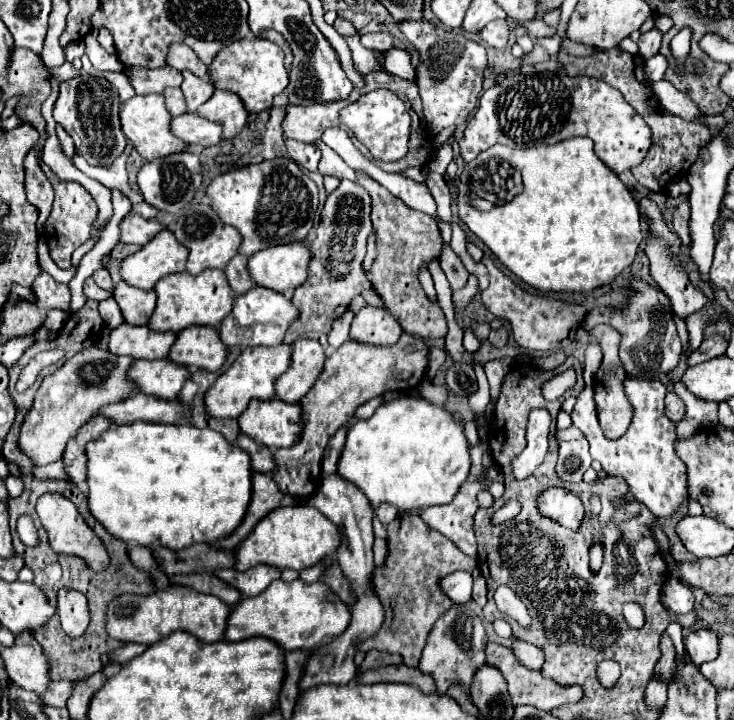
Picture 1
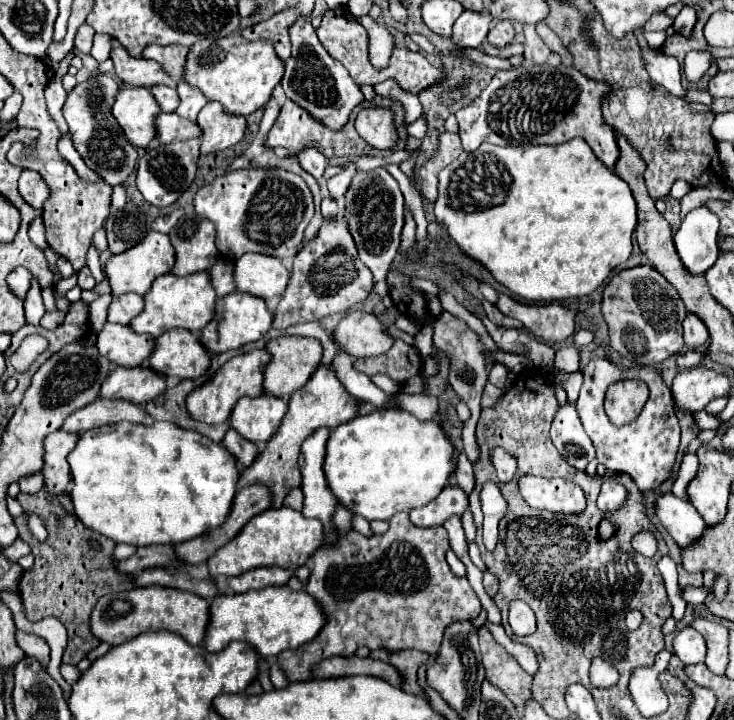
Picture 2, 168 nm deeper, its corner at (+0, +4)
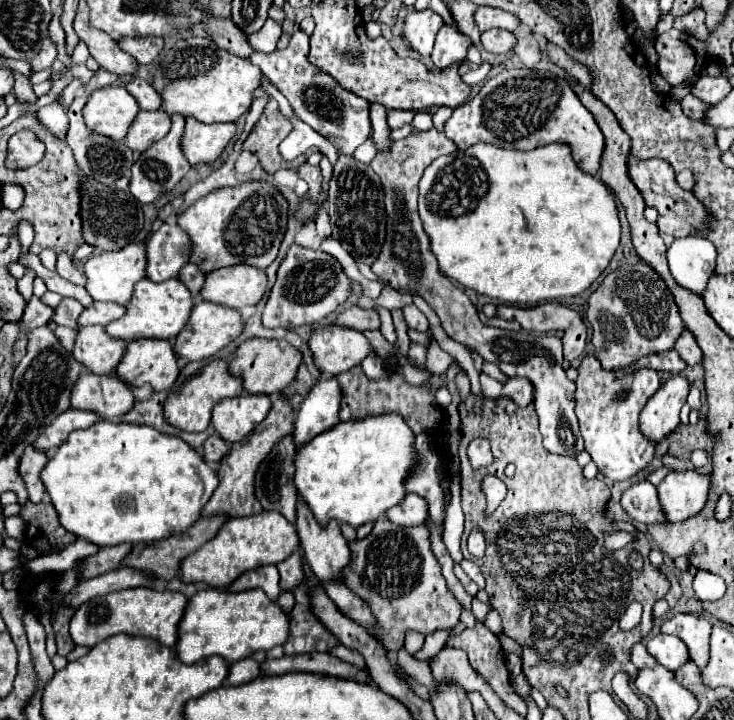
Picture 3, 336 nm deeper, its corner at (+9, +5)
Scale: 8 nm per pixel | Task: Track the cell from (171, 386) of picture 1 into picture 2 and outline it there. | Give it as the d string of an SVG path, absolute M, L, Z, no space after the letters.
M114 367L108 379L100 387L102 399L122 399L146 407L164 391L164 377L156 375L148 367Z

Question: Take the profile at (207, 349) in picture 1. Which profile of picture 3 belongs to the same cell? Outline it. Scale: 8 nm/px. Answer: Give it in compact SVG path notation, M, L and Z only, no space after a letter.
M147 338L127 344L127 352L115 372L129 386L143 386L147 382L155 392L161 392L175 384L181 368L169 340Z

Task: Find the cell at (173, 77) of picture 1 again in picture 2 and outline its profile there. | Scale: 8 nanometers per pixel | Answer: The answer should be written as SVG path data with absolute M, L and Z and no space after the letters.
M112 41L110 59L114 61L114 75L126 85L152 87L152 85L164 83L164 85L176 87L176 81L170 75L166 75L156 61L136 59L136 57L128 55L128 51L116 41Z

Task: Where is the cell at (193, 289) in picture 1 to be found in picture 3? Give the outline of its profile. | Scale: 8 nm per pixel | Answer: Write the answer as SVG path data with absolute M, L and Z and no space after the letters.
M143 278L135 284L135 292L127 304L125 316L107 324L105 330L109 336L123 338L127 342L133 342L139 338L173 340L175 334L179 334L183 330L183 326L187 326L191 310L193 310L193 296L187 290L187 286L183 286L183 282L179 282L179 278L171 278L165 282L151 282L149 278Z

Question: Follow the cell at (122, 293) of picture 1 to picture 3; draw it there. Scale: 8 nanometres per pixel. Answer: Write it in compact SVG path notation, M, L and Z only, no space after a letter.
M93 302L79 316L79 324L81 326L91 326L91 324L107 326L109 322L119 320L125 312L127 312L127 308L121 304L115 304L115 302Z

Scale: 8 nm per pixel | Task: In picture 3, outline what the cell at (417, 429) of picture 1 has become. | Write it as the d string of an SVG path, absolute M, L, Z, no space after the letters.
M399 414L365 416L339 422L297 450L295 486L319 524L335 518L357 528L403 502L405 482L419 464L415 434Z

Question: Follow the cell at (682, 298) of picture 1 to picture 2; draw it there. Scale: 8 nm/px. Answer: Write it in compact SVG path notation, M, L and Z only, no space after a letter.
M688 313L688 317L684 319L684 341L690 349L702 349L708 341L706 325L692 313Z

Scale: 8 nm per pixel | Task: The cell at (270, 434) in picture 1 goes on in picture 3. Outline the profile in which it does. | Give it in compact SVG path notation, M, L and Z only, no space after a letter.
M247 394L225 398L213 408L211 424L225 442L239 442L259 422L265 420L271 410L271 400L265 394Z

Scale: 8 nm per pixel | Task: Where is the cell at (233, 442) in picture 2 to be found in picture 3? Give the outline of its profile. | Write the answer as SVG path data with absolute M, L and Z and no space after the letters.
M211 434L203 446L205 446L207 464L219 464L221 458L227 454L227 442L219 434Z

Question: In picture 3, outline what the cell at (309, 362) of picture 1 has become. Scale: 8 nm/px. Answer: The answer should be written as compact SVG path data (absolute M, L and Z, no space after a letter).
M251 338L235 350L235 358L229 362L229 370L243 378L243 386L251 394L273 394L285 390L295 378L303 362L303 354L291 346L287 340L267 340Z

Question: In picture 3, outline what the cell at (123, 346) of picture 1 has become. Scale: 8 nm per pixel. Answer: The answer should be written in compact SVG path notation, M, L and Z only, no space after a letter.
M95 324L79 330L73 356L79 358L79 362L83 362L83 366L95 374L111 374L121 362L125 350L125 340L109 336L103 326Z

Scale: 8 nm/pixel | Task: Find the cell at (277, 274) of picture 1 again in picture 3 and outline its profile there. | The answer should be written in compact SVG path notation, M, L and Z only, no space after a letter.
M235 264L207 274L201 290L203 300L241 310L247 304L261 302L267 288L267 274L255 266Z

